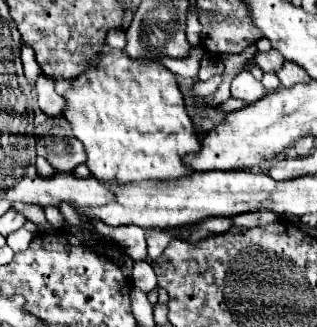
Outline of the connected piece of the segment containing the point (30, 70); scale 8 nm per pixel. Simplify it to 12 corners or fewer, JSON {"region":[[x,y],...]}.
{"region":[[22,46],[22,64],[28,82],[36,82],[42,74],[36,64],[34,50]]}

